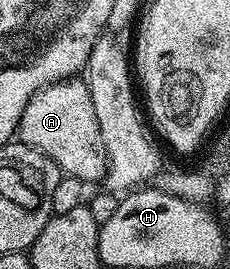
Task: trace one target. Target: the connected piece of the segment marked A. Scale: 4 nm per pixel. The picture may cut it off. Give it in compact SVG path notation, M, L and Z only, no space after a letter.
M84 78L63 79L59 83L50 83L34 93L27 109L23 109L23 117L17 126L17 135L20 142L26 143L28 147L36 147L47 157L51 157L51 161L55 161L55 165L68 178L70 175L71 178L78 179L81 183L97 184L104 180L109 162L105 159L105 146L101 143L99 121L95 121L91 93Z

